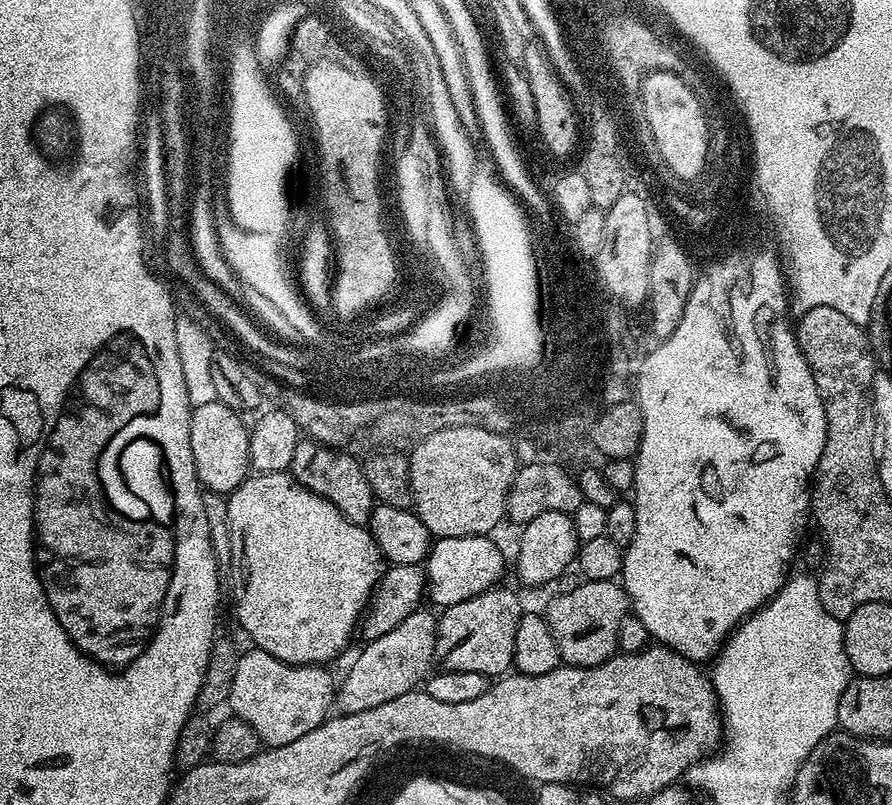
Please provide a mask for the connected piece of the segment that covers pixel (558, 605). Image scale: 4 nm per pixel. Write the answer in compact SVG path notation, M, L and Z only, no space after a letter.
M584 580L569 592L560 592L548 604L546 619L558 642L561 661L573 668L593 668L617 651L618 630L630 614L628 594L616 580Z

